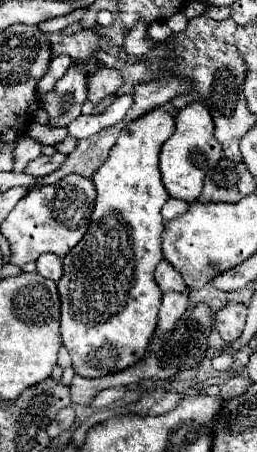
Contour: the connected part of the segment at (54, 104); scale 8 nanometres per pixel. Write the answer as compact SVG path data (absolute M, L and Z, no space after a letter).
M71 67L45 97L43 107L49 113L49 127L67 127L75 117L81 115L81 105L85 99L87 73Z

